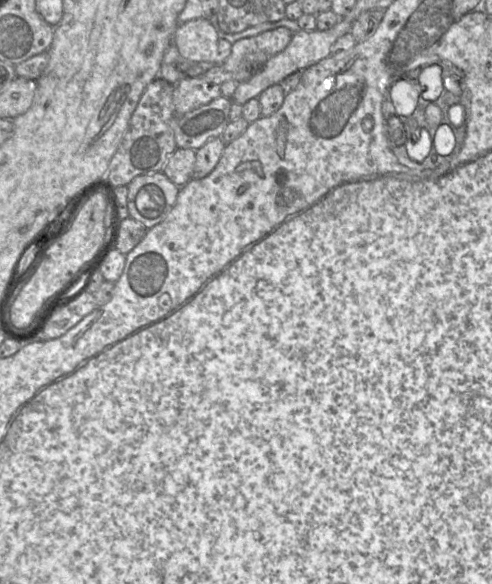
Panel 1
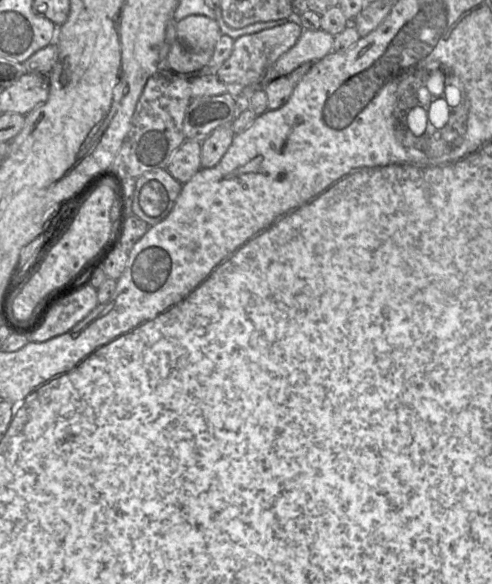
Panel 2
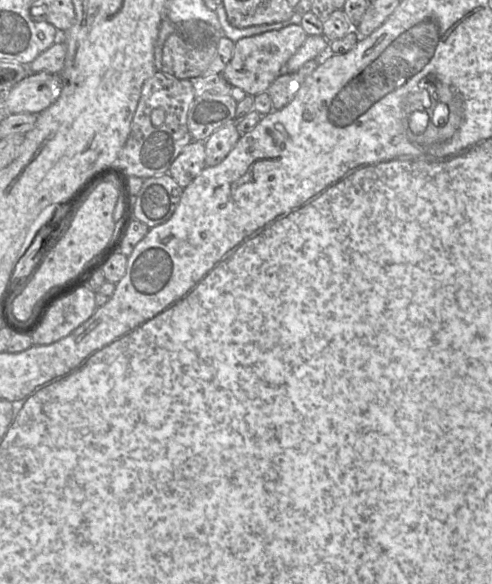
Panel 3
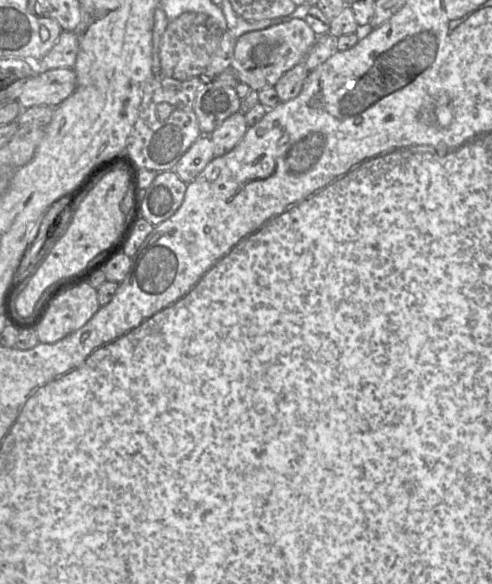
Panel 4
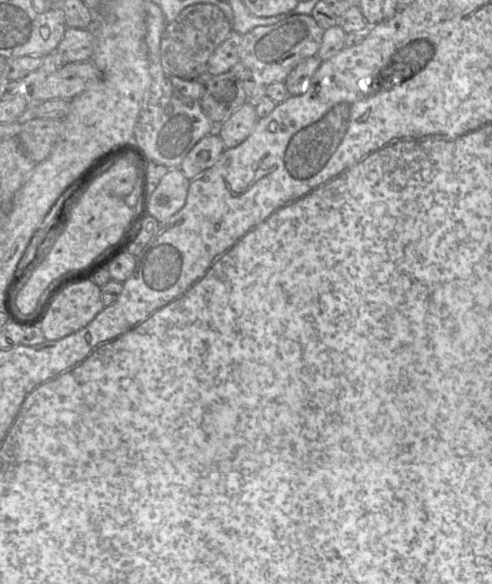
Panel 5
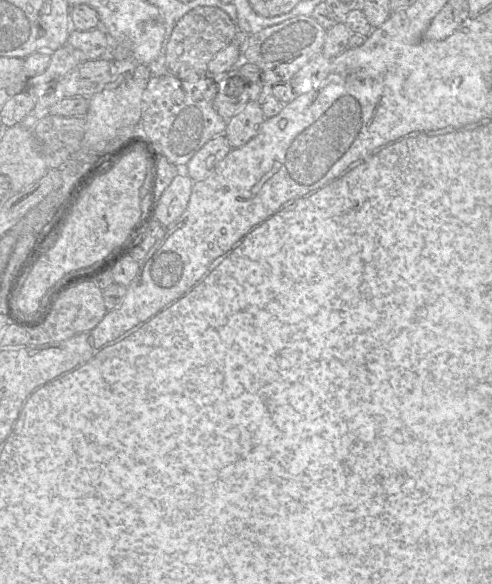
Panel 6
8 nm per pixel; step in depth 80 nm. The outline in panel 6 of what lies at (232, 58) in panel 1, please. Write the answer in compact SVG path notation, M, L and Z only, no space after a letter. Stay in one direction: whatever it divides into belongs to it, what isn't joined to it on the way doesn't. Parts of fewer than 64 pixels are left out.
M312 15L295 16L248 35L242 45L242 60L255 64L261 70L263 83L276 85L289 82L310 59L322 53L326 35L327 29Z

